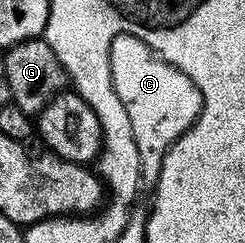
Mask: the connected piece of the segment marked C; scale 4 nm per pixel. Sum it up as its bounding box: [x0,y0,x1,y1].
[109,32,203,181]

